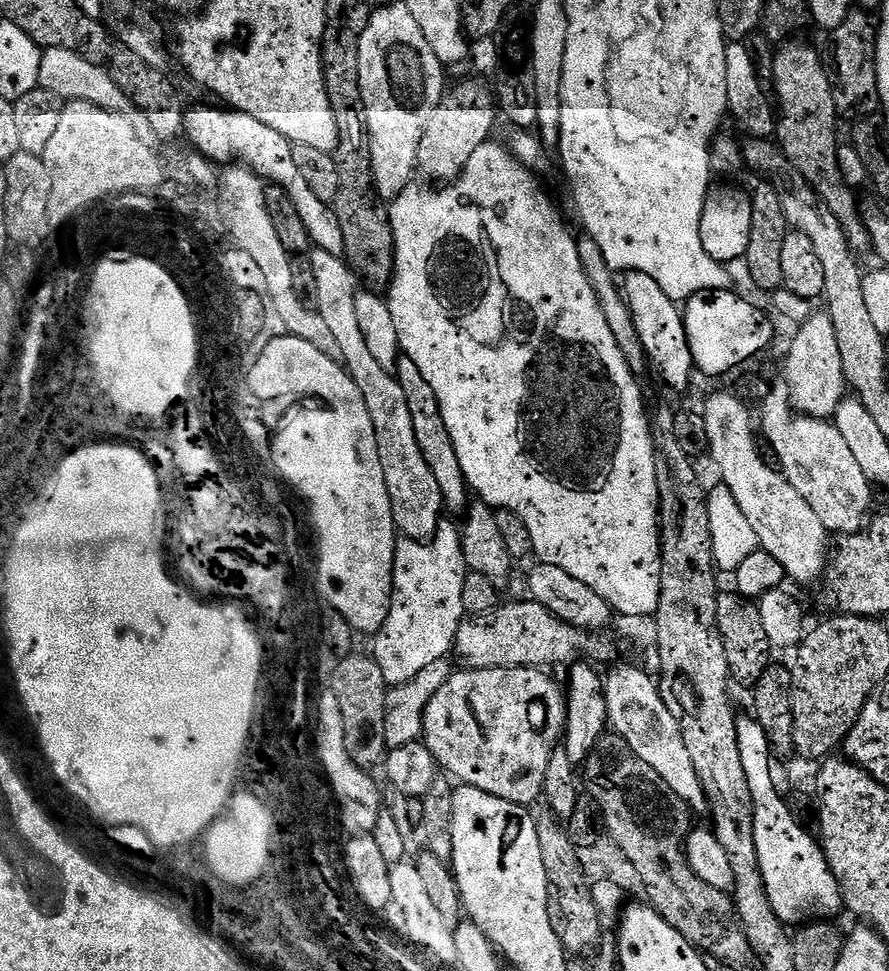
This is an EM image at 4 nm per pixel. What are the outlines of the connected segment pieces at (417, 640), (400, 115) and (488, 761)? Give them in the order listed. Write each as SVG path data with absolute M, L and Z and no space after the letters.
M437 531L427 542L407 538L396 541L396 553L392 563L392 598L388 601L386 622L375 633L376 645L370 649L377 666L382 670L382 678L389 686L410 682L410 678L414 678L414 674L419 674L425 666L445 659L453 651L458 626L466 615L462 606L462 586L470 569L464 563L459 531L444 531Z
M403 2L373 11L358 46L358 74L370 134L372 177L377 196L385 202L401 196L413 183L422 130L446 91L444 72L445 65L435 56Z
M464 668L463 670L453 671L452 677L446 682L446 686L442 686L442 690L438 690L438 694L434 694L434 698L430 698L430 702L424 711L422 740L423 743L428 745L437 765L443 771L445 768L449 772L445 772L449 777L455 778L457 781L460 779L459 783L461 785L469 788L477 788L478 790L486 790L486 794L494 794L506 802L514 802L515 804L525 806L535 805L541 799L544 791L546 766L550 766L550 758L552 757L552 753L557 751L558 741L563 737L564 727L568 721L568 702L565 689L561 685L559 688L544 672L547 671L540 668L487 668L486 670Z

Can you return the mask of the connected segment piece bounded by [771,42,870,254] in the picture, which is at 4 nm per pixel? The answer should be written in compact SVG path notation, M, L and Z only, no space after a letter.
M784 42L775 49L774 82L771 87L776 91L774 100L778 105L778 147L794 170L798 170L798 174L802 174L802 178L806 178L810 187L820 195L822 202L826 202L830 214L834 214L840 223L853 253L867 253L870 245L868 232L864 228L862 206L856 202L854 188L844 180L836 153L838 113L825 61L810 45L792 43L796 42Z

